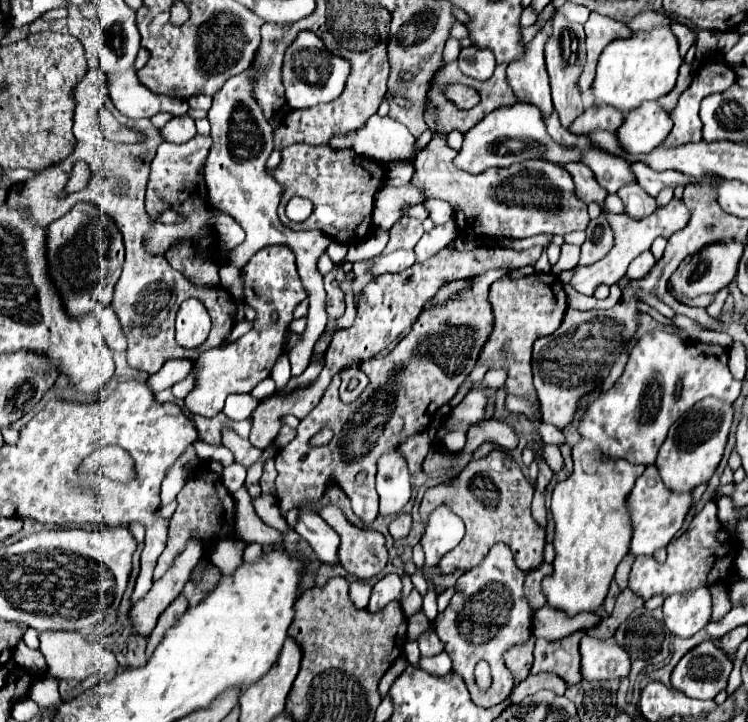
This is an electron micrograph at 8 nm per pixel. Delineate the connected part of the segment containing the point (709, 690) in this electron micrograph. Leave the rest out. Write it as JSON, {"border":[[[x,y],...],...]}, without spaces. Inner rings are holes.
{"border":[[[705,639],[687,651],[671,673],[671,685],[693,699],[713,699],[727,687],[731,659],[713,643]]]}

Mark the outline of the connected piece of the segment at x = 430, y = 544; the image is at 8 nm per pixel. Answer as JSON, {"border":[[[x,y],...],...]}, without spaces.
{"border":[[[439,507],[431,513],[429,525],[425,529],[425,535],[421,539],[423,551],[425,551],[425,565],[423,569],[435,571],[439,559],[451,551],[465,535],[463,521],[447,507]]]}

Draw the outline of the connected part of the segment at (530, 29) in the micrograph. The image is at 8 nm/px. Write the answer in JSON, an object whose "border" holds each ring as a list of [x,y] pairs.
{"border":[[[550,1],[550,3],[539,14],[538,20],[534,25],[522,28],[521,34],[523,37],[523,43],[525,43],[525,45],[531,42],[535,35],[543,28],[549,16],[553,13],[554,9],[555,7],[553,5],[553,2]]]}

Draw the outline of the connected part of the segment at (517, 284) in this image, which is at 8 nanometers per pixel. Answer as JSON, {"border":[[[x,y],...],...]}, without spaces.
{"border":[[[533,273],[521,279],[503,277],[491,285],[489,303],[493,309],[493,331],[477,359],[477,365],[487,365],[489,369],[505,369],[507,393],[525,397],[531,401],[531,407],[535,409],[535,419],[531,419],[531,427],[533,427],[531,433],[533,433],[533,441],[539,445],[543,443],[537,431],[537,425],[541,423],[541,413],[539,413],[539,399],[537,399],[537,393],[533,387],[533,375],[531,375],[531,347],[537,337],[551,335],[561,325],[563,315],[567,311],[567,295],[563,285],[559,283],[559,295],[555,295],[551,287],[555,279],[557,277],[551,273]]]}

